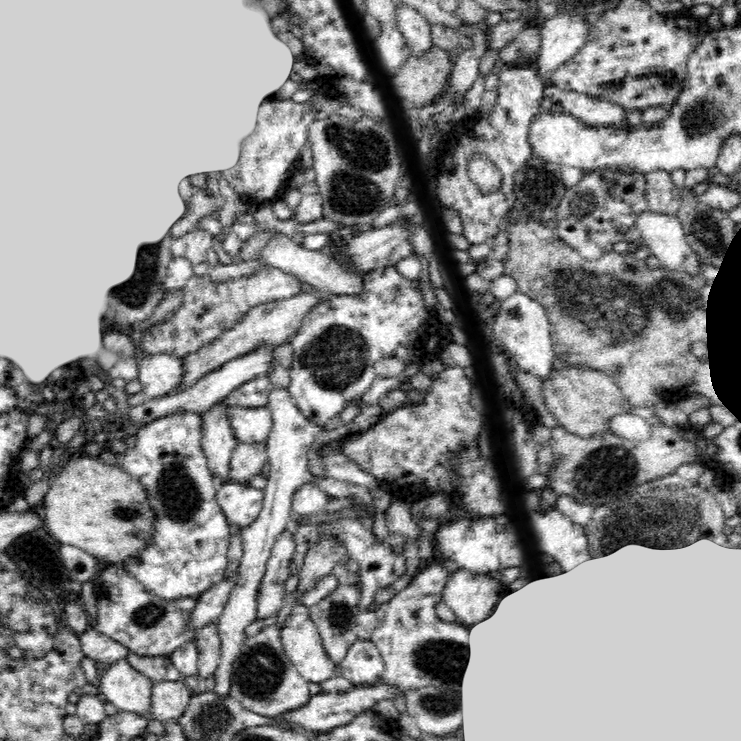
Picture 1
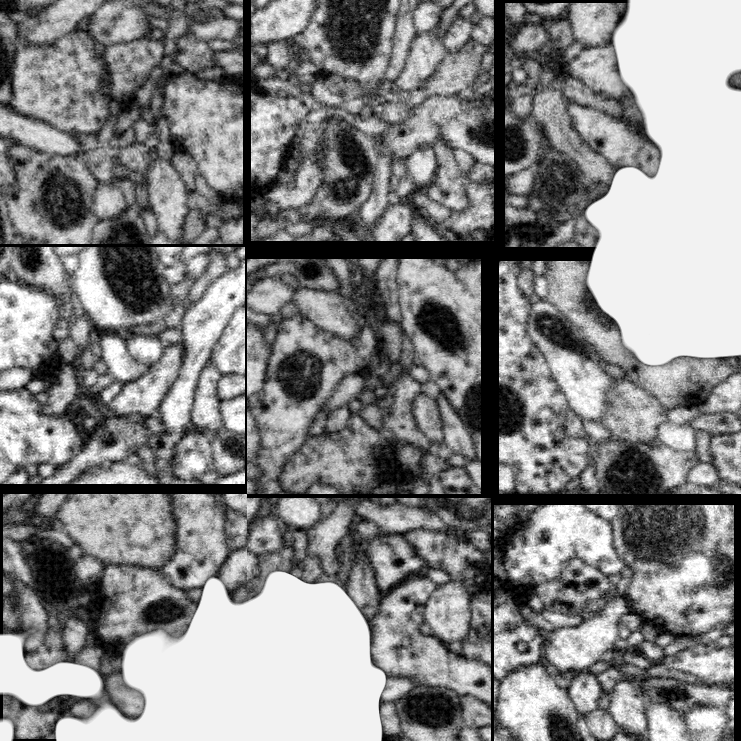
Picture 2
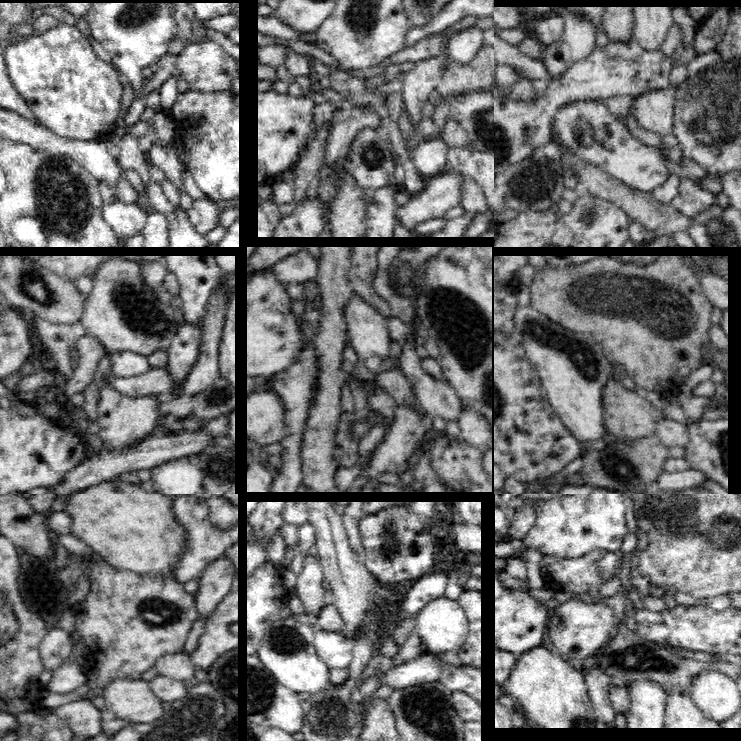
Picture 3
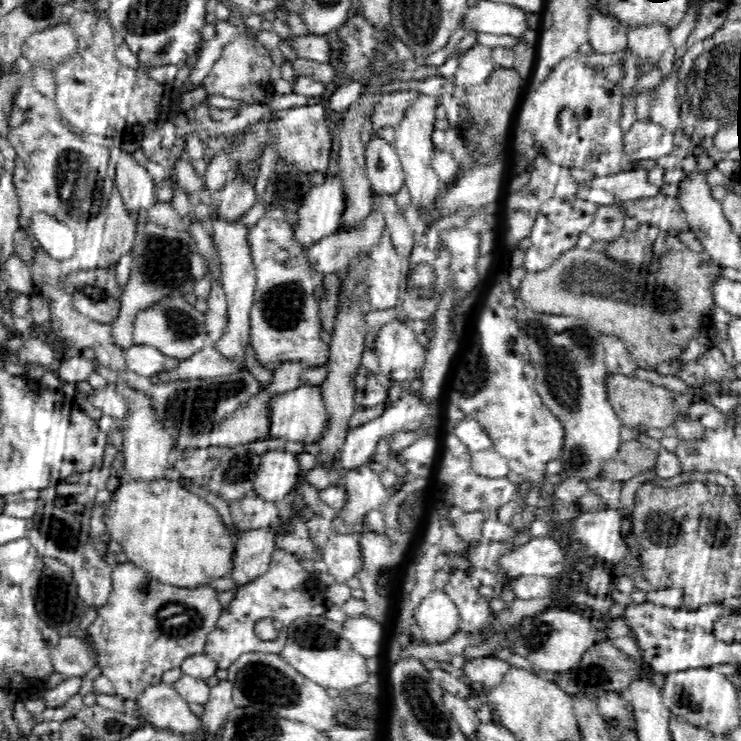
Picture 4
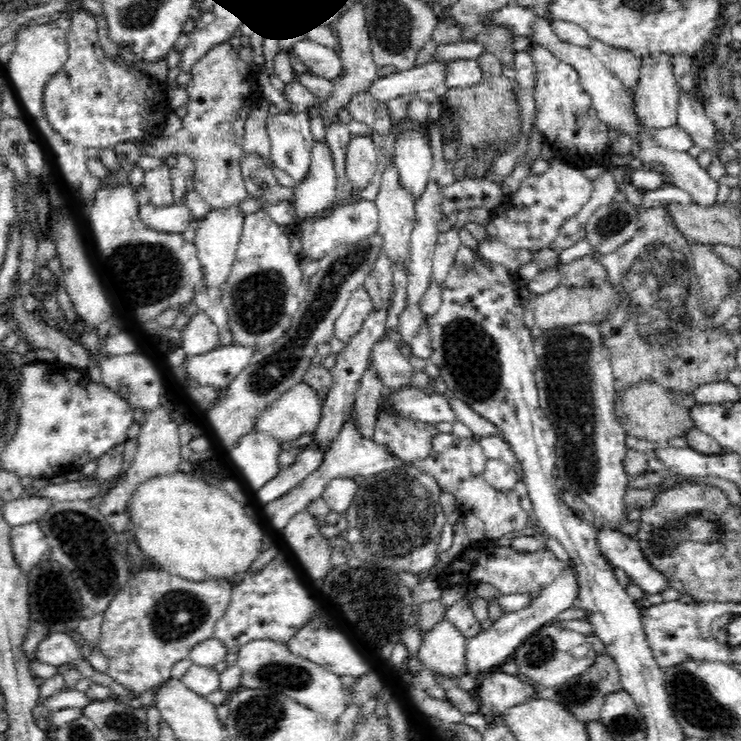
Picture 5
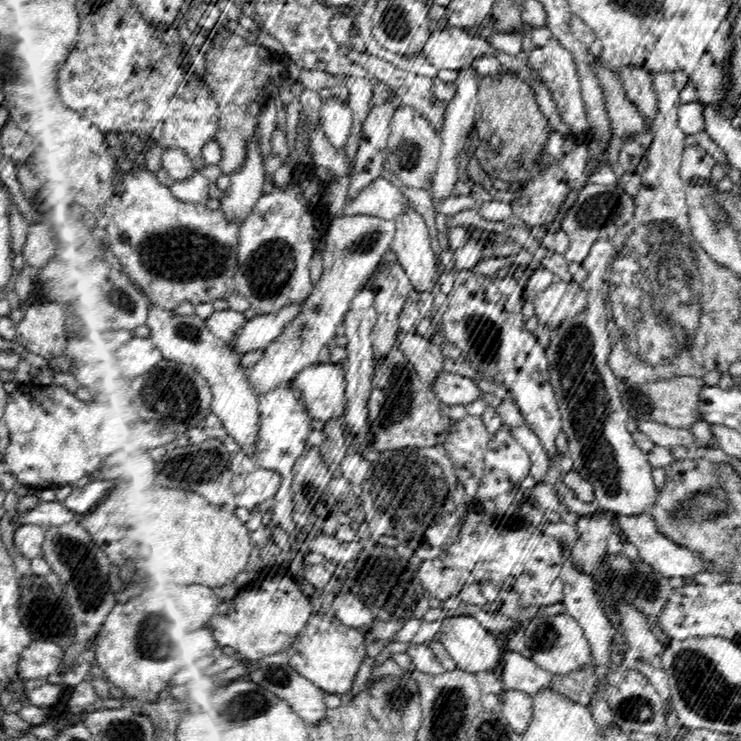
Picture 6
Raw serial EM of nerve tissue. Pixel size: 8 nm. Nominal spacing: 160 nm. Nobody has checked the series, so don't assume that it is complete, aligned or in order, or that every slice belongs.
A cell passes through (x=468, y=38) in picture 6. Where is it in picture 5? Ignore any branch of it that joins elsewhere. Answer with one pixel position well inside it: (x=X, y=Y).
(x=432, y=75)

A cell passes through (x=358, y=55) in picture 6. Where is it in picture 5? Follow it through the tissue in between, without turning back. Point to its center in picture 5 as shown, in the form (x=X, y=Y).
(x=320, y=61)

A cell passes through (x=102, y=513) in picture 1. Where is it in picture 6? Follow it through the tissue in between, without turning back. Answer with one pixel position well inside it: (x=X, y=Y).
(x=192, y=543)

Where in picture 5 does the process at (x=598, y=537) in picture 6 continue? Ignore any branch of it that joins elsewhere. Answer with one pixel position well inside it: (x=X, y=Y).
(x=492, y=647)

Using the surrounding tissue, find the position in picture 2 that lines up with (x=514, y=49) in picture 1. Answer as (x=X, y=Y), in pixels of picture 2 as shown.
(x=545, y=45)

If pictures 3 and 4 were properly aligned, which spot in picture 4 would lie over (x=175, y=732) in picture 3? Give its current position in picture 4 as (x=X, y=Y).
(x=192, y=733)

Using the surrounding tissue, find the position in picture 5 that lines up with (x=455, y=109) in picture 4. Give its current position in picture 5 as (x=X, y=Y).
(x=429, y=112)

